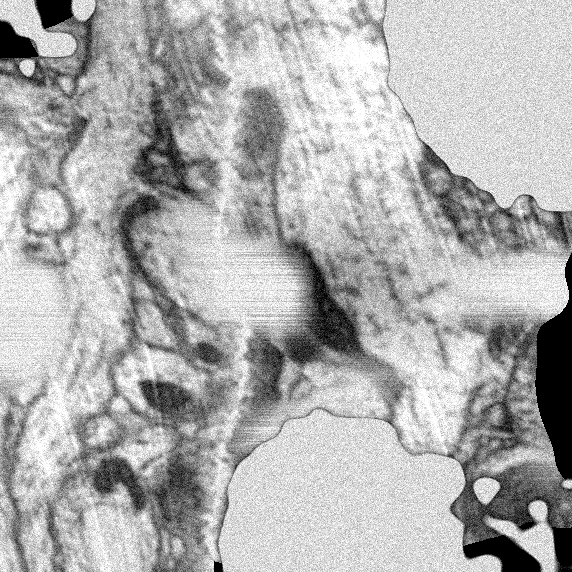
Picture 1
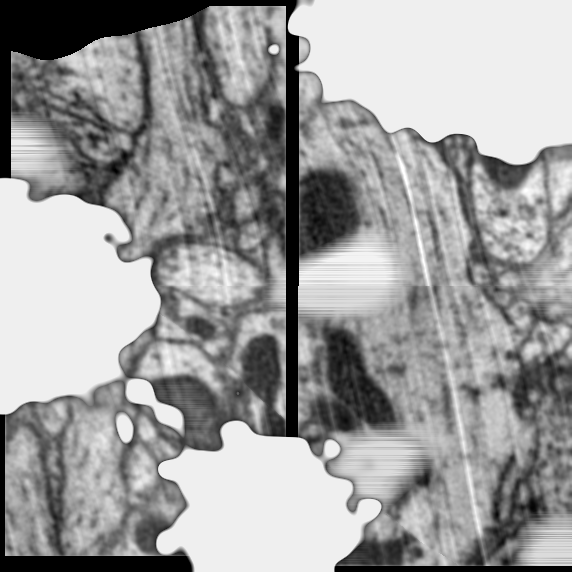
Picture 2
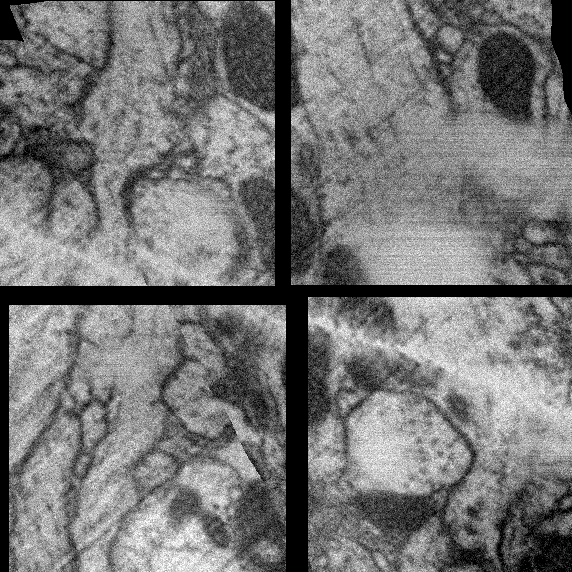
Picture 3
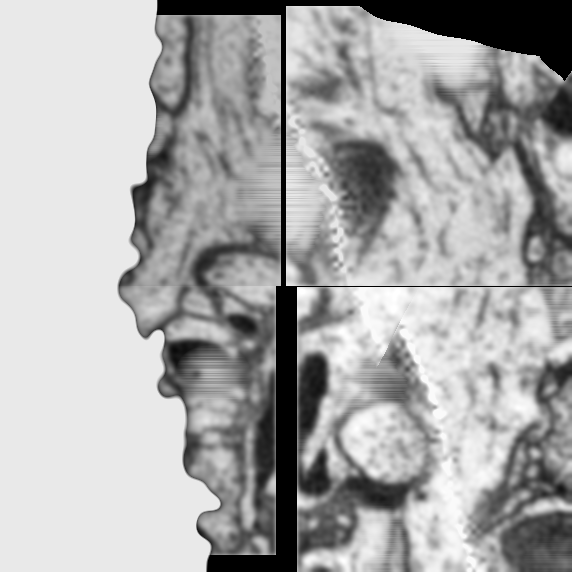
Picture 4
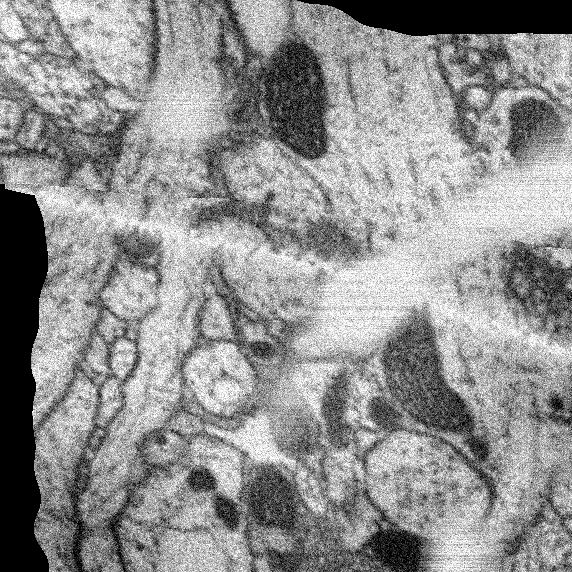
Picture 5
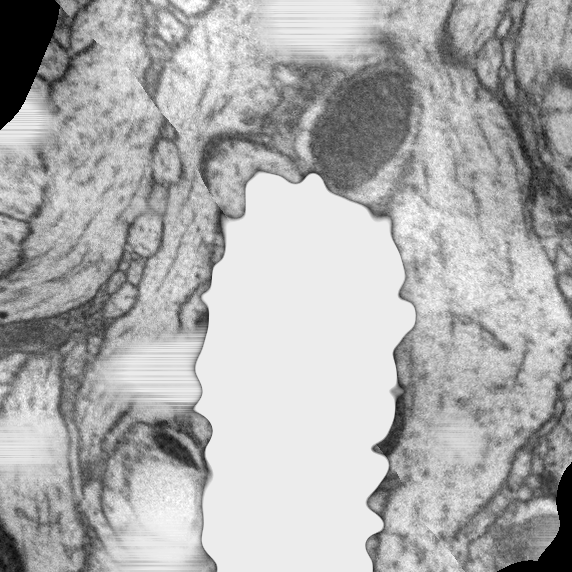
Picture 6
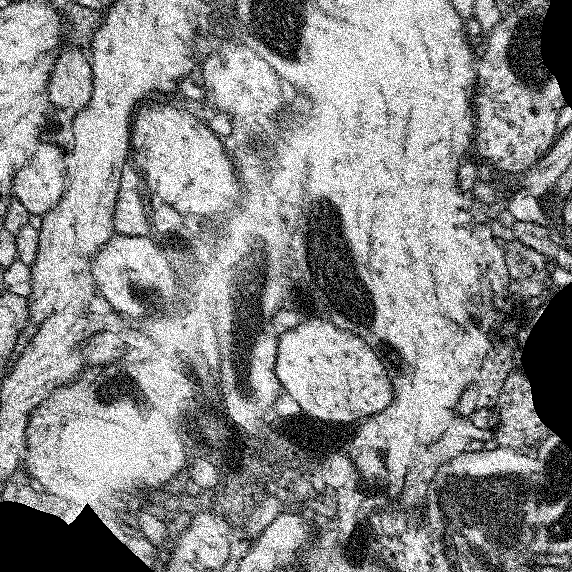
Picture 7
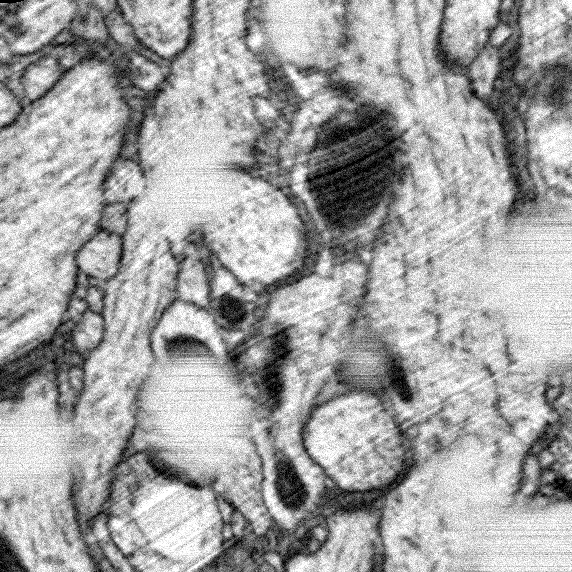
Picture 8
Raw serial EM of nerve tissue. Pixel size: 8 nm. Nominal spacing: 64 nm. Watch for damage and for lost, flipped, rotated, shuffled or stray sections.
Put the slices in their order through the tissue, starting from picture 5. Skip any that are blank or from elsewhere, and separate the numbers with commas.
5, 3, 7, 1, 2, 4, 8, 6

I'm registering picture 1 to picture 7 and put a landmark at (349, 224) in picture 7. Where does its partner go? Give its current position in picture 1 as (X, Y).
(315, 249)

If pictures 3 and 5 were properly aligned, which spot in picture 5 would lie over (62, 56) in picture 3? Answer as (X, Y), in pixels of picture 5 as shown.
(111, 89)

